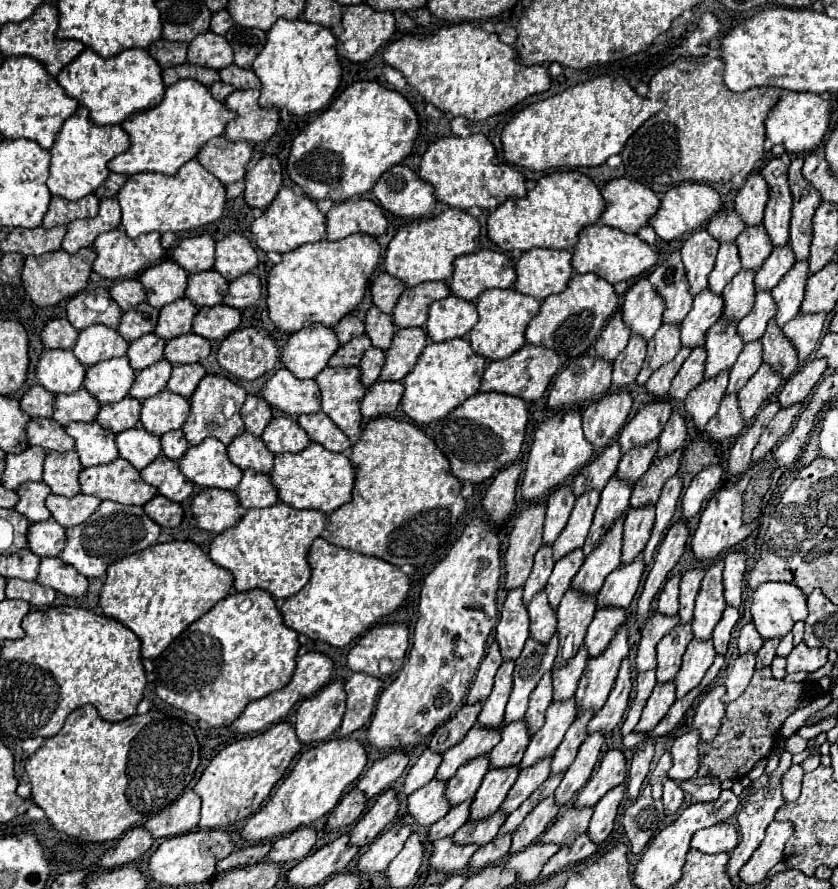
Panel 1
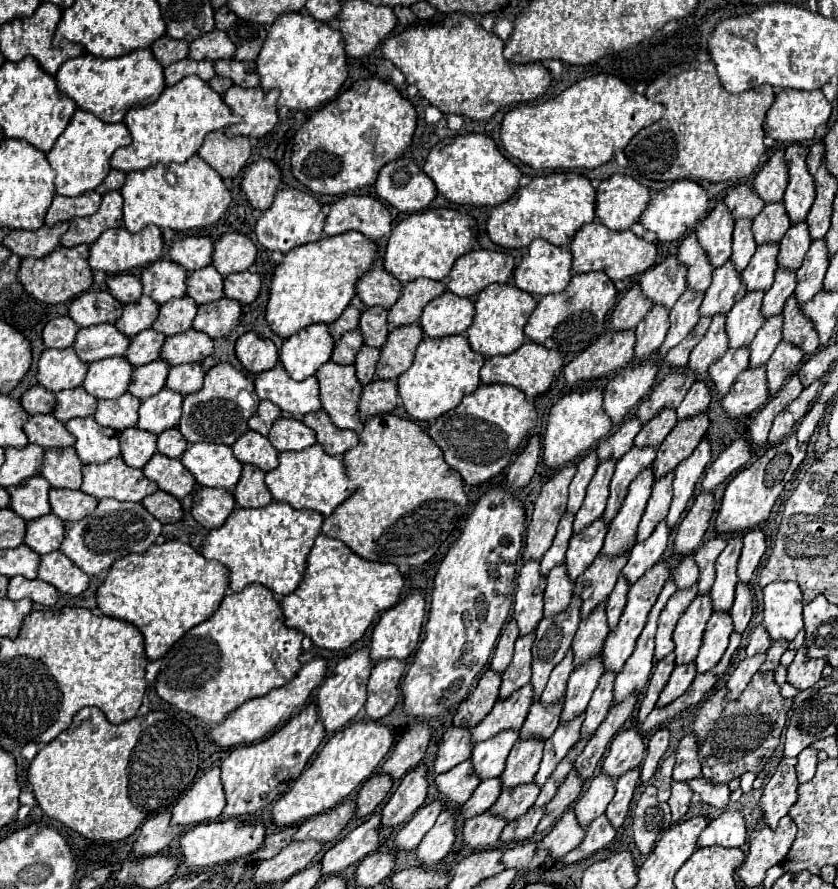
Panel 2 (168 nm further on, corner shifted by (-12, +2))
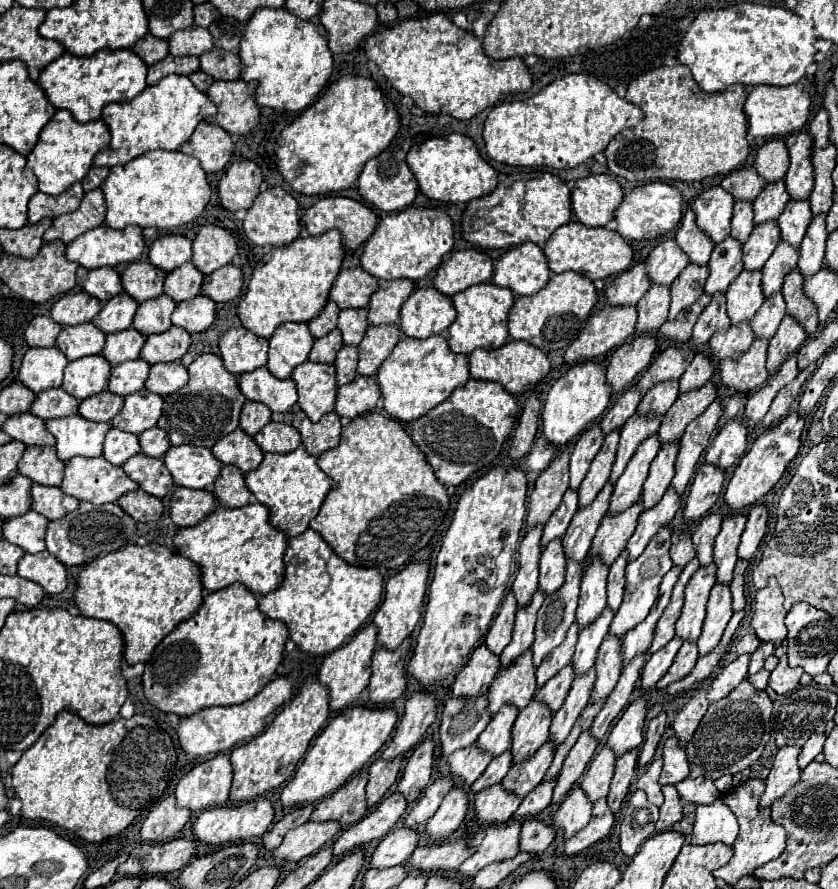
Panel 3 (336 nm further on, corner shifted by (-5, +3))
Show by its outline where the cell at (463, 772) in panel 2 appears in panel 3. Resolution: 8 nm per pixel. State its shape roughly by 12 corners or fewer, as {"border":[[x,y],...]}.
{"border":[[477,744],[449,756],[451,776],[471,786],[489,766],[491,754]]}

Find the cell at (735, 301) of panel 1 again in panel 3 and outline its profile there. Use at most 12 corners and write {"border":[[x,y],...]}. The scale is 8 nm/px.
{"border":[[775,220],[743,244],[745,270],[761,270],[779,242]]}

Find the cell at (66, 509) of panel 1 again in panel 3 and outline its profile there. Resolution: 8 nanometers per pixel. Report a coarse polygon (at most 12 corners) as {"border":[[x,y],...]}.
{"border":[[31,484],[31,510],[47,520],[73,512],[79,500],[61,488]]}

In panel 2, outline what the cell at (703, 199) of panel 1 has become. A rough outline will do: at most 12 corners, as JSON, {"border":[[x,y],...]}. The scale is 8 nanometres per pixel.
{"border":[[674,181],[640,217],[660,241],[676,241],[708,215],[706,189]]}

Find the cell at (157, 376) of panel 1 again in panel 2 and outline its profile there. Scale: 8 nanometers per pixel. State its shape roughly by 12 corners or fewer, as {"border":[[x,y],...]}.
{"border":[[170,363],[136,367],[128,391],[146,399],[164,389]]}

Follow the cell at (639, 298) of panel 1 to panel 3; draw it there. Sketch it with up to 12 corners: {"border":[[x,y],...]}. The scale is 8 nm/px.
{"border":[[673,238],[647,256],[651,282],[671,286],[689,264]]}

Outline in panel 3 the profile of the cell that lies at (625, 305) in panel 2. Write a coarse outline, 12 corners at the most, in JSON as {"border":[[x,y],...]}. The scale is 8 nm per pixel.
{"border":[[645,262],[621,272],[605,290],[611,306],[637,304],[651,280]]}

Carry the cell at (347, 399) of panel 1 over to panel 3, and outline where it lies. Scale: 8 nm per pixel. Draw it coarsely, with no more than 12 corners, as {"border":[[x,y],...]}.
{"border":[[303,362],[291,380],[299,408],[319,422],[333,412],[333,364]]}

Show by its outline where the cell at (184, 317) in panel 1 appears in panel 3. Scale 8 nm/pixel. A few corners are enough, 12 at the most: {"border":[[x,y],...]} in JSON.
{"border":[[165,294],[141,302],[133,328],[143,336],[171,328],[175,302]]}

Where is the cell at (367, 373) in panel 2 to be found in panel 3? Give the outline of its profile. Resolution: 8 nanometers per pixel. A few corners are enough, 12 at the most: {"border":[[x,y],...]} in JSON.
{"border":[[343,346],[335,358],[337,384],[357,376],[357,348]]}

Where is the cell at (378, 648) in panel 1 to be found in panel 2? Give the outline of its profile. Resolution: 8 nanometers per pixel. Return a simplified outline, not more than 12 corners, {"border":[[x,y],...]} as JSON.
{"border":[[424,595],[382,613],[370,659],[406,661],[418,647]]}

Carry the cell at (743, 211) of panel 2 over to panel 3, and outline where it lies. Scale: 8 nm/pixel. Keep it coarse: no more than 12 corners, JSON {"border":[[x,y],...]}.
{"border":[[739,168],[721,180],[735,200],[749,200],[767,182],[755,168]]}

